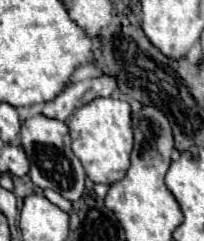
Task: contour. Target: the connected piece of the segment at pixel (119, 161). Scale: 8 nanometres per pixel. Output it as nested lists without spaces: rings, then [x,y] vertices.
[[[98,97],[78,107],[66,121],[72,137],[72,151],[82,161],[86,177],[92,183],[112,185],[126,175],[130,165],[130,151],[134,145],[130,127],[130,105],[114,97]]]

